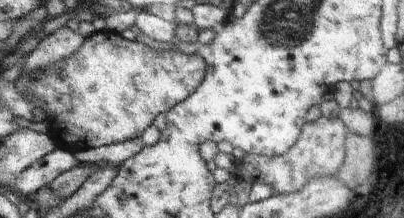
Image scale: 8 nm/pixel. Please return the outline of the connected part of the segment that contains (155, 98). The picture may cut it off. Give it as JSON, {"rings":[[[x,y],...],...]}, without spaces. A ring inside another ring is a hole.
{"rings":[[[104,29],[94,32],[78,53],[38,71],[34,81],[26,87],[25,98],[46,113],[48,124],[52,124],[52,139],[60,149],[73,151],[122,143],[142,137],[142,133],[154,124],[158,115],[186,101],[205,80],[206,61],[200,55],[186,55],[178,50],[155,49],[138,43],[128,34],[119,34]]]}

